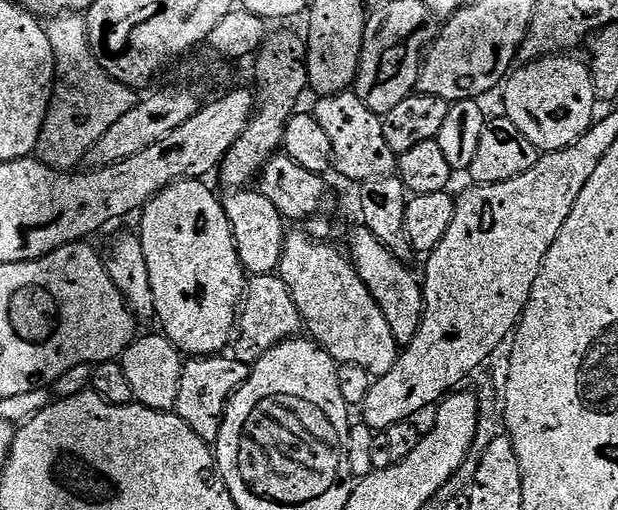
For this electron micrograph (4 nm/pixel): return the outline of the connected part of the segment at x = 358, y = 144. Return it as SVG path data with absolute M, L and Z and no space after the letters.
M347 89L338 95L324 95L317 100L312 114L324 133L328 133L328 141L332 141L333 170L339 171L346 179L354 179L360 184L365 179L393 175L398 169L398 156L388 149L388 140L384 138L382 116L372 113L364 101L353 90Z

